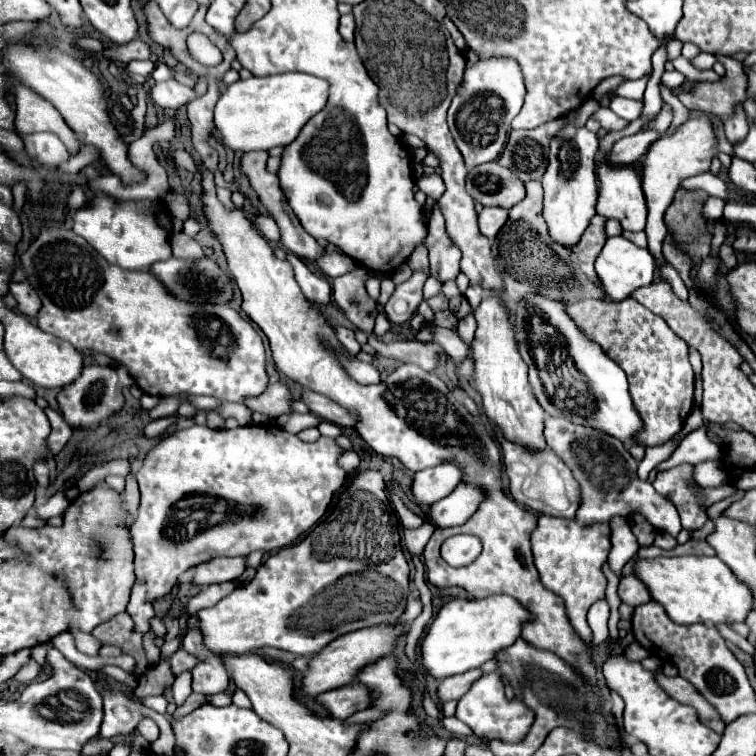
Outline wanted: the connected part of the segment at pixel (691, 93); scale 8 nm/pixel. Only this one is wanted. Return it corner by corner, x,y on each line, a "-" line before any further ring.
719,55
719,61
725,65
727,75
716,82
685,83
685,91
677,93
679,101
687,109
701,109
715,113
719,117
729,115
733,111
735,103
743,103
747,93
747,75
743,73
743,67
739,61
733,61
731,57

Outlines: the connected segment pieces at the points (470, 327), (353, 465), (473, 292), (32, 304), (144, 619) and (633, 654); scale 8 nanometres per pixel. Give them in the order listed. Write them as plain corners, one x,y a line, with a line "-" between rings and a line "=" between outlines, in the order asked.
473,313
465,315
465,317
459,321
457,331
459,331
459,335
461,335
461,339
463,339
465,343
471,343
473,333
475,333
475,317
473,317
=
343,451
343,455
339,457
339,467
343,467
349,475
353,475
355,473
355,469
359,467
359,463
361,463
361,457
359,457
359,453
355,453
355,451
=
479,283
469,285
467,291
465,291
465,297
467,297
467,301
469,301
473,307
477,307
477,305
481,303
481,299
483,299
483,287
481,287
=
9,283
9,293
17,299
17,309
23,315
35,317
35,313
41,307
41,299
37,297
37,293
27,285
27,283
=
135,579
135,585
131,589
131,597
129,597
129,603
127,603
127,613
133,617
135,627
141,633
147,633
151,629
149,627
149,617
153,617
153,603
145,599
143,581
139,581
139,579
=
637,641
630,644
624,651
623,655
630,661
641,661
649,656
649,652

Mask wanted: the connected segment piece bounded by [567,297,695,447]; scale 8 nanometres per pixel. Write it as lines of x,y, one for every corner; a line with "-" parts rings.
631,297
621,303
585,299
569,305
567,313
575,319
579,329
583,329
595,343
599,343
603,351
627,373
633,405
643,417
639,445
663,445
675,433
679,433
693,409
695,387
695,373
687,359
687,343
675,335
675,331
661,317

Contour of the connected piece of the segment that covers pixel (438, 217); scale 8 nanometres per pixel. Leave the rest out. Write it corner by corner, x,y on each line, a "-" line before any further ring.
433,207
429,219
429,235
427,235
427,249
431,253
431,275
437,277
441,283
455,279
459,273
461,253
459,247
453,245
451,237
445,229
445,219
439,207

